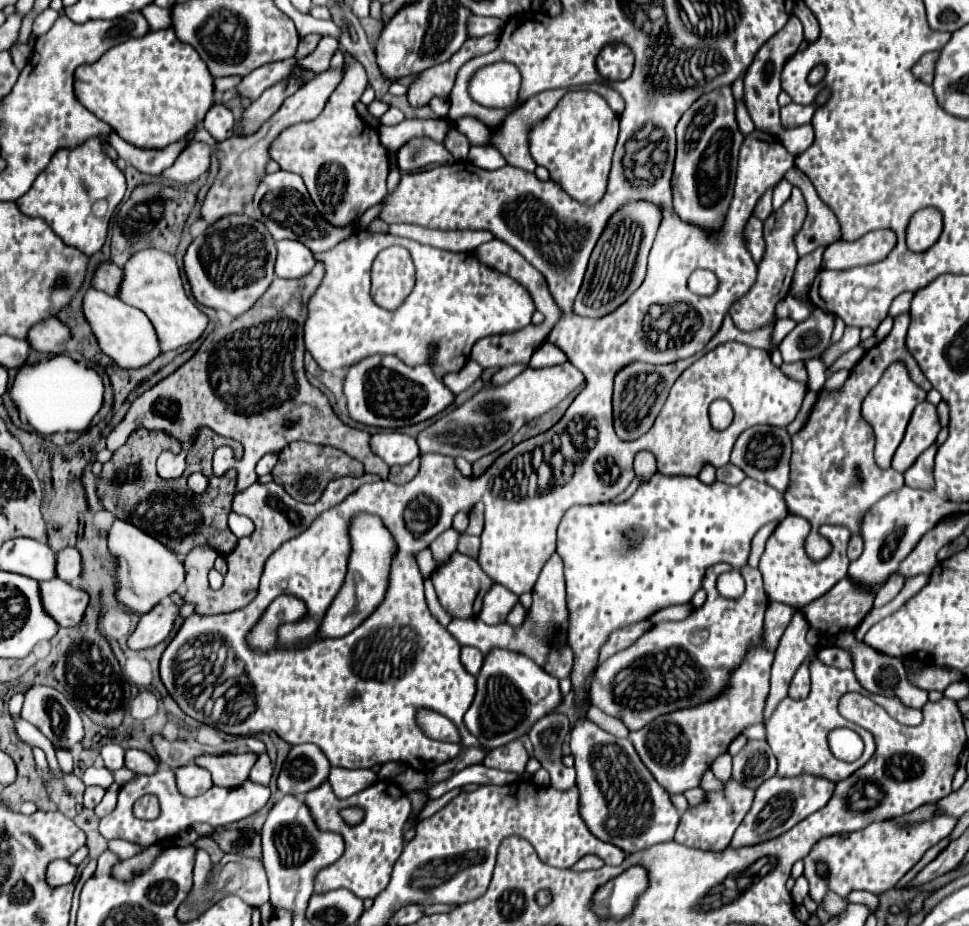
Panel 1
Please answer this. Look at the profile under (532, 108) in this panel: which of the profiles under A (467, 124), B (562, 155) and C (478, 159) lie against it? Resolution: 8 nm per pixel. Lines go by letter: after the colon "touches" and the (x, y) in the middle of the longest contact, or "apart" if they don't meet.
A: touches (488, 135)
B: touches (538, 122)
C: touches (500, 153)

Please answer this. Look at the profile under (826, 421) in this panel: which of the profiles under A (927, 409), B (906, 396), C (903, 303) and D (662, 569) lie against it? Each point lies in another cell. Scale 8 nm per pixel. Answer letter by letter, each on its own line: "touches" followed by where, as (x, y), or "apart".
A: touches (897, 470)
B: touches (868, 394)
C: touches (900, 314)
D: touches (785, 502)

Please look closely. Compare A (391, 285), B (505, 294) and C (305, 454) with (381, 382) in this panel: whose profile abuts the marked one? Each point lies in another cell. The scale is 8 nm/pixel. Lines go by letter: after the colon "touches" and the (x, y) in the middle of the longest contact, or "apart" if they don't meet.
A: apart
B: touches (397, 358)
C: apart

